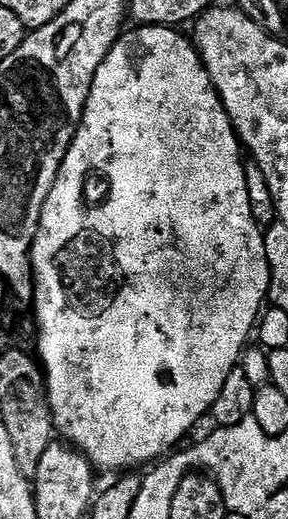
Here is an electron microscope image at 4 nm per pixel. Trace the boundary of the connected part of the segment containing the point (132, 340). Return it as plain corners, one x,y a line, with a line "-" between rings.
136,26
133,29
133,32
128,30
121,35
106,54
102,66
98,66
98,74
94,74
80,125
44,203
31,255
34,288
36,284
34,319
39,328
38,360
48,381
53,429
59,435
61,432
64,435
61,437
77,452
83,452
93,469
116,472
114,474
143,469
143,464
151,465
169,455
179,445
176,443
203,416
211,413
218,394
222,394
223,383
241,363
249,343
248,335
251,332
253,335
265,307
271,279
265,258
264,232
251,214
243,169
246,156
240,137
200,60
195,43
172,26

